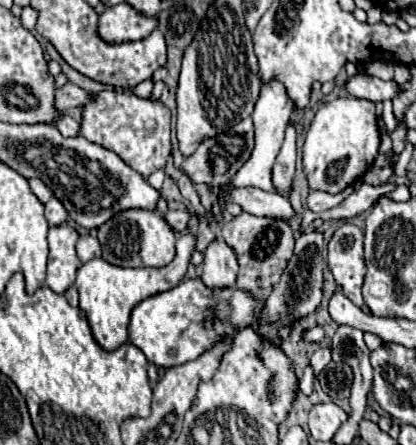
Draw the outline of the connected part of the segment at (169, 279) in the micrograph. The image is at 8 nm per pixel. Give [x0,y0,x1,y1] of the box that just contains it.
[75,235,195,351]

